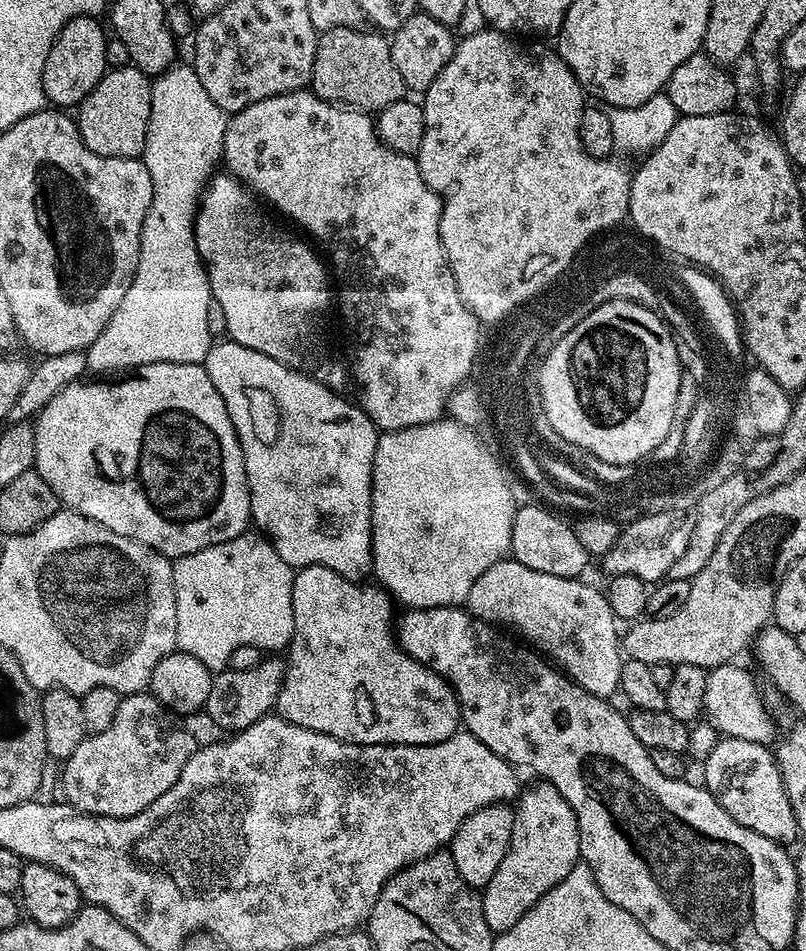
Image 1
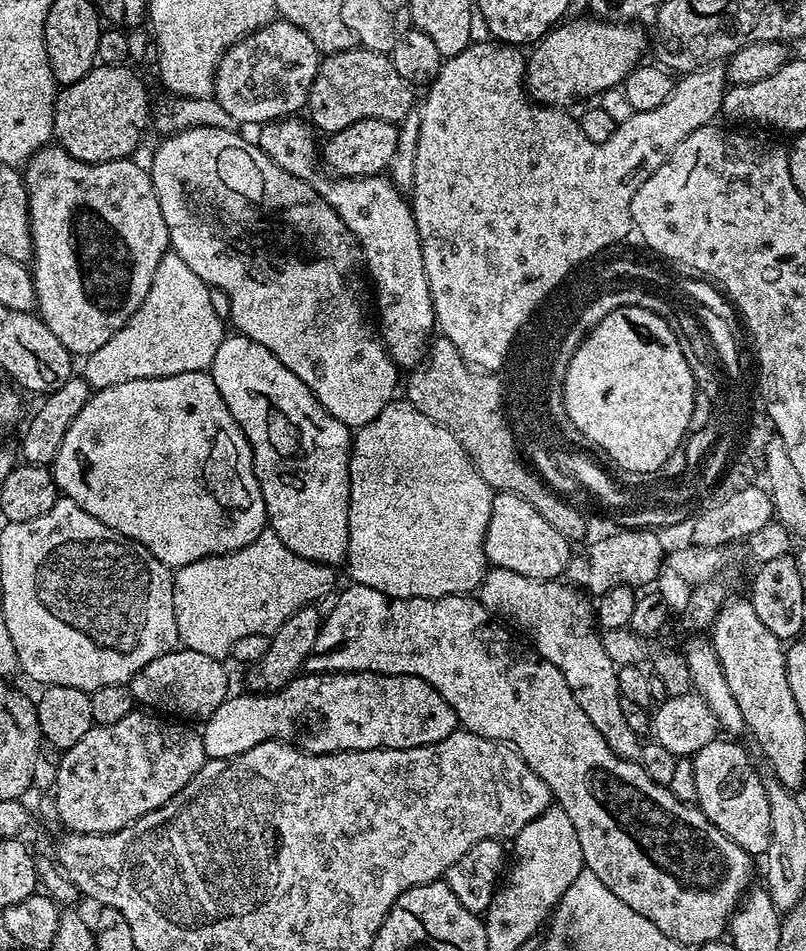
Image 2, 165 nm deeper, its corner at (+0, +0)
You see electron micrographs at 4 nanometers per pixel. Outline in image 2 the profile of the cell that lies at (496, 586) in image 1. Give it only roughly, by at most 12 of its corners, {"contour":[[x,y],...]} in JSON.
{"contour":[[501,568],[478,599],[526,630],[619,757],[642,740],[593,601],[563,581]]}

